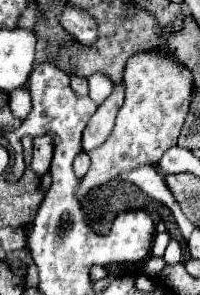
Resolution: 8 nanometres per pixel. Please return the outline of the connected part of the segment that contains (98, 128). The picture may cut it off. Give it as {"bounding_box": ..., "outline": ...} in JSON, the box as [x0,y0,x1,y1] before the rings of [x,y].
{"bounding_box":[82,82,124,152],"outline":[[[116,82],[112,86],[112,94],[98,106],[96,114],[88,120],[88,126],[82,136],[82,148],[86,152],[94,150],[108,138],[122,102],[124,102],[124,82]]]}

